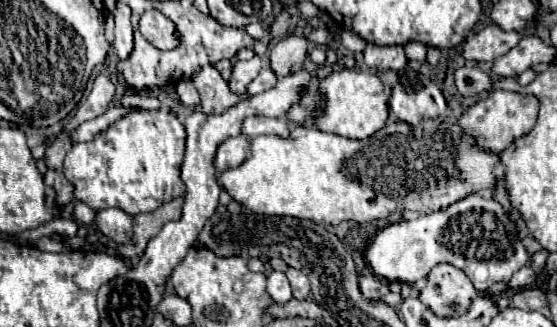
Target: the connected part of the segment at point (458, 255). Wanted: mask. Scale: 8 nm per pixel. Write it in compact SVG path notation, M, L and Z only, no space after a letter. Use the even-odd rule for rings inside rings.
M481 195L457 201L447 211L419 215L417 219L381 229L365 257L377 277L409 285L427 277L435 265L449 263L465 271L477 291L487 291L493 283L509 281L515 271L531 265L531 255L517 233L515 221L509 219L501 203Z

